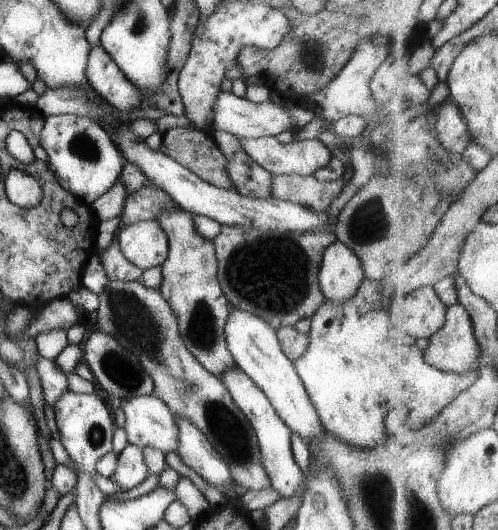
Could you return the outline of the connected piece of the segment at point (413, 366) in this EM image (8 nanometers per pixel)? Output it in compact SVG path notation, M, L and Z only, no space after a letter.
M362 279L357 291L352 297L347 298L347 301L334 302L334 301L322 301L322 304L314 311L311 316L309 326L309 342L305 346L305 351L300 358L292 361L296 374L300 377L303 387L305 388L307 397L312 403L313 409L317 412L318 420L321 425L330 433L335 439L338 439L341 443L348 444L357 449L372 449L377 447L385 441L388 432L385 431L383 420L386 412L390 409L408 409L410 410L412 418L412 425L416 428L425 427L430 421L433 421L437 416L451 405L455 401L455 398L467 391L471 386L476 384L476 381L480 378L480 368L462 373L461 375L455 372L443 371L433 367L424 356L424 347L422 344L416 341L409 341L407 339L395 339L389 330L389 318L387 311L382 307L379 307L379 295L380 295L380 281Z

